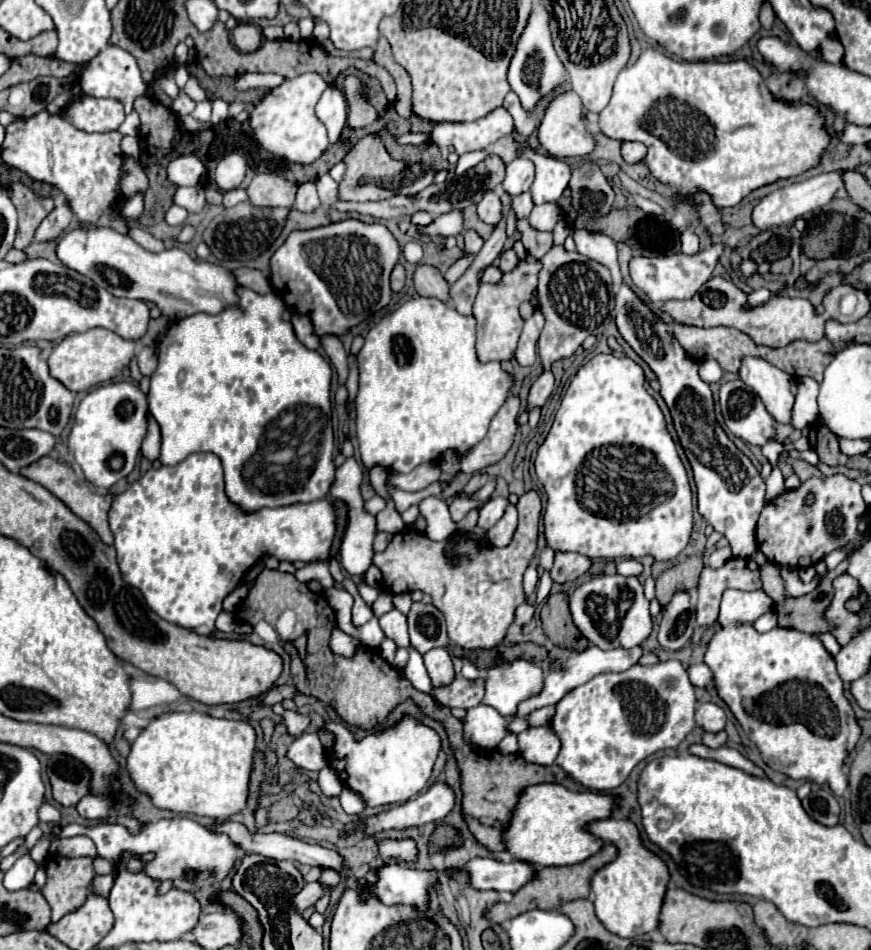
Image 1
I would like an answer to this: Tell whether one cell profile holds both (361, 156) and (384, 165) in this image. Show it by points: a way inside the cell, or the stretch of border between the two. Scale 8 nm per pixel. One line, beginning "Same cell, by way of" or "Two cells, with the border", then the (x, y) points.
Same cell, by way of (369, 170)

